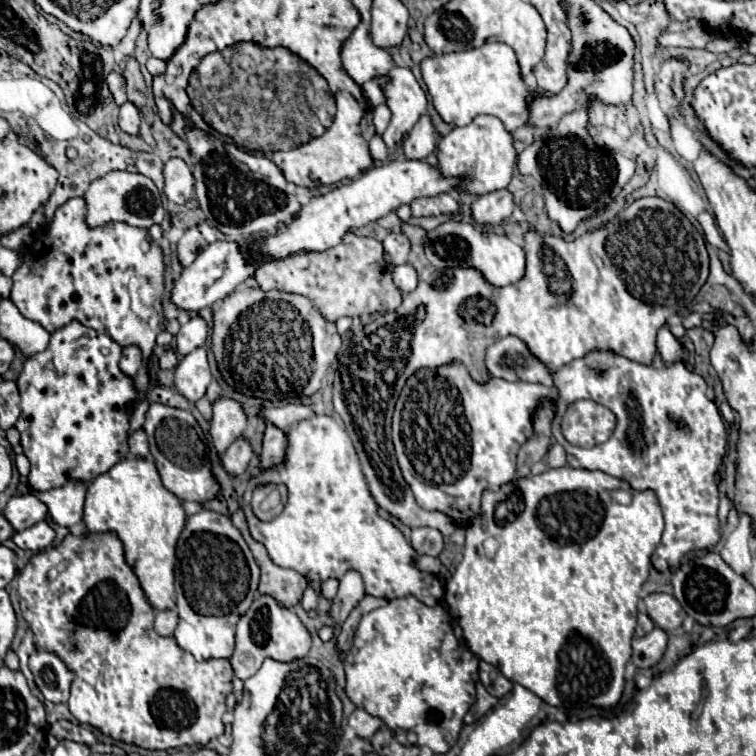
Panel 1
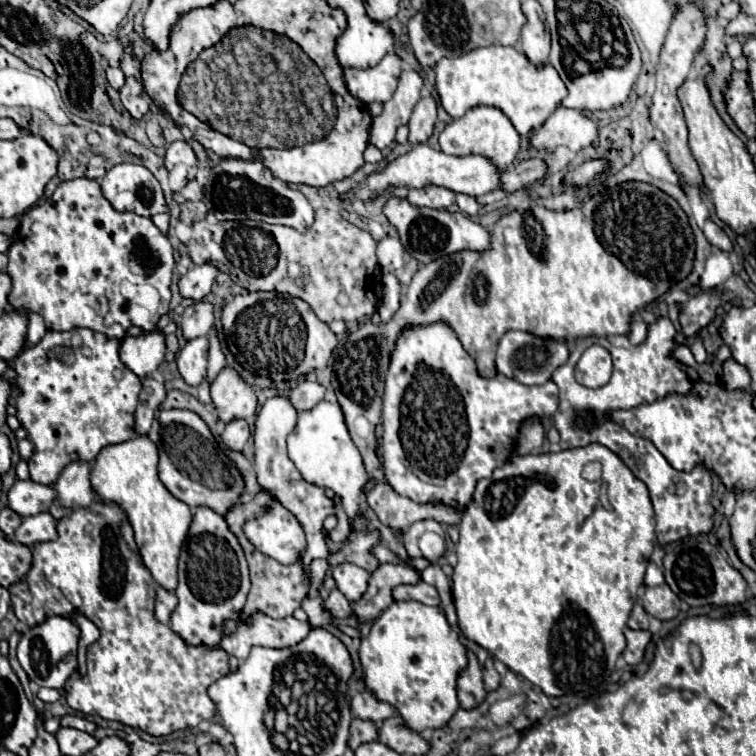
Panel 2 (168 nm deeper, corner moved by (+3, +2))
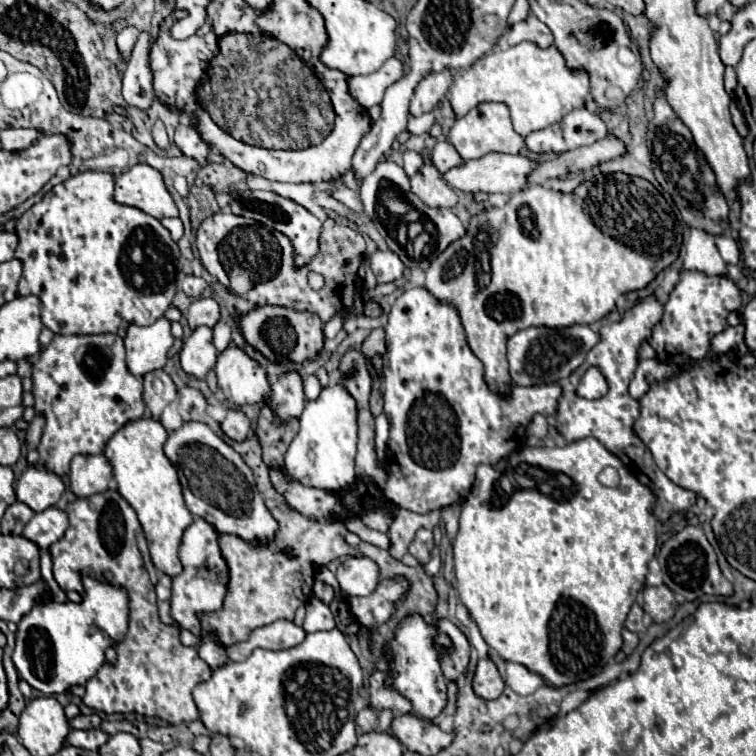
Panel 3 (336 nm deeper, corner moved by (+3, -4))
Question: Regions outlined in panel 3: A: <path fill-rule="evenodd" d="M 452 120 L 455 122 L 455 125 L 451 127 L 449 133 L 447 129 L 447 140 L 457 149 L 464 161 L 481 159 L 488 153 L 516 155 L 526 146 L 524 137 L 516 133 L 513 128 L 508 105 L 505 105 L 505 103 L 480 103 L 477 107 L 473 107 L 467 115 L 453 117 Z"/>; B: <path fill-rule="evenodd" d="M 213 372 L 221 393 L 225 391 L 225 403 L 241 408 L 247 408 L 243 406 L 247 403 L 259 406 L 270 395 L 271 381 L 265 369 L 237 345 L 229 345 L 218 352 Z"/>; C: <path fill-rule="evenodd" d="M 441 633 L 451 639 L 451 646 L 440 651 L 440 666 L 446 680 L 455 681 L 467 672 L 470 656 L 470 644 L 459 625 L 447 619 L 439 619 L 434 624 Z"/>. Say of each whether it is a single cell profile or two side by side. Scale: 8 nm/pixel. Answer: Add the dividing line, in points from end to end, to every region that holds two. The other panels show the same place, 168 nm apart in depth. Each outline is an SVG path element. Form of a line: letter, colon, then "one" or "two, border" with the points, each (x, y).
A: one
B: one
C: one

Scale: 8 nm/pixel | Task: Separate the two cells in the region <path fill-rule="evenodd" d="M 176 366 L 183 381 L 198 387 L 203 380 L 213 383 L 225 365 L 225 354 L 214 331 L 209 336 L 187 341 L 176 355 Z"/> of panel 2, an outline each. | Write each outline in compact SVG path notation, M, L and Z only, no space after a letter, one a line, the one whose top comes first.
M214 331L209 335L210 347L208 351L208 367L206 369L206 380L208 383L213 383L225 365L225 354L220 348L220 339Z
M202 336L190 339L178 351L176 366L180 377L187 385L198 387L206 380L209 347L209 336Z

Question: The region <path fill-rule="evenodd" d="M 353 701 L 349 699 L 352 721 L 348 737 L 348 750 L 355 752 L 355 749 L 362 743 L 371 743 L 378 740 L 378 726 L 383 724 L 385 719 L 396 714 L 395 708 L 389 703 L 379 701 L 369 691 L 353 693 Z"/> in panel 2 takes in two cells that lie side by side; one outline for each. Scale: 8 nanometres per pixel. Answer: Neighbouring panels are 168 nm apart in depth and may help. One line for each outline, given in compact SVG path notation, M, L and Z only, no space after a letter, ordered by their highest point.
M369 691L355 692L351 696L355 696L353 701L351 697L349 699L350 711L354 718L372 720L373 724L380 726L385 719L389 719L396 714L392 705L377 700Z
M352 718L350 723L350 733L348 737L348 750L355 752L355 749L362 743L371 743L378 740L378 726L372 720L362 720Z

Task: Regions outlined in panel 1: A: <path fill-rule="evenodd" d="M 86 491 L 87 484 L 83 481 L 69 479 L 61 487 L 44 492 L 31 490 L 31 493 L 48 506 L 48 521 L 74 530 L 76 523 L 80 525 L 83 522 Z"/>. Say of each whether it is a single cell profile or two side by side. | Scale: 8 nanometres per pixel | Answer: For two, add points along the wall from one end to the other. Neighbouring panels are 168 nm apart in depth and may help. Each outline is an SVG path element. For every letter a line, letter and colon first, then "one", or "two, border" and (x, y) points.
A: one

